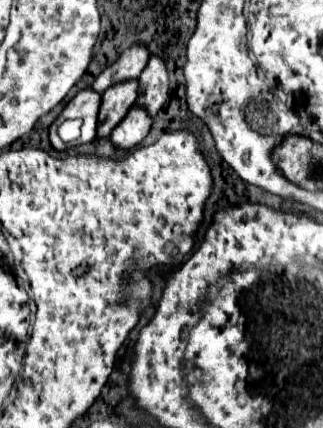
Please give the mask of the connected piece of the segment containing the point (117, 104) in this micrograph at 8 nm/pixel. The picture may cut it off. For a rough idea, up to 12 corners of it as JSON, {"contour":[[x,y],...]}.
{"contour":[[138,82],[104,92],[96,138],[108,138],[138,96]]}

